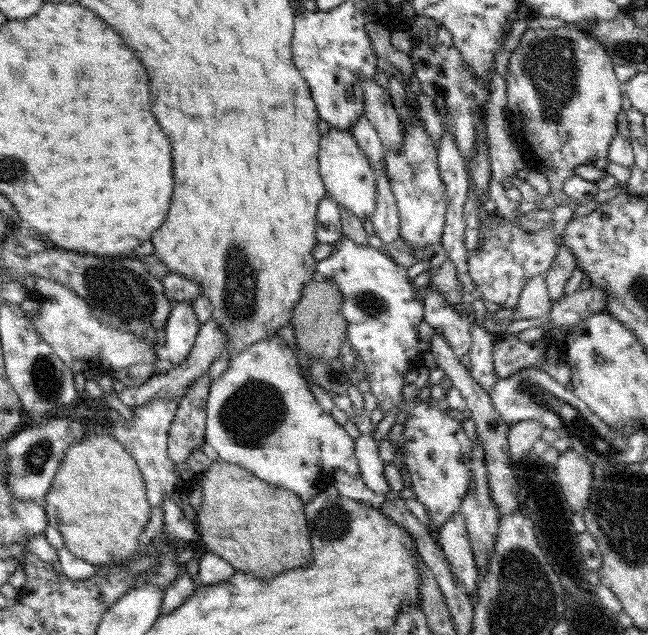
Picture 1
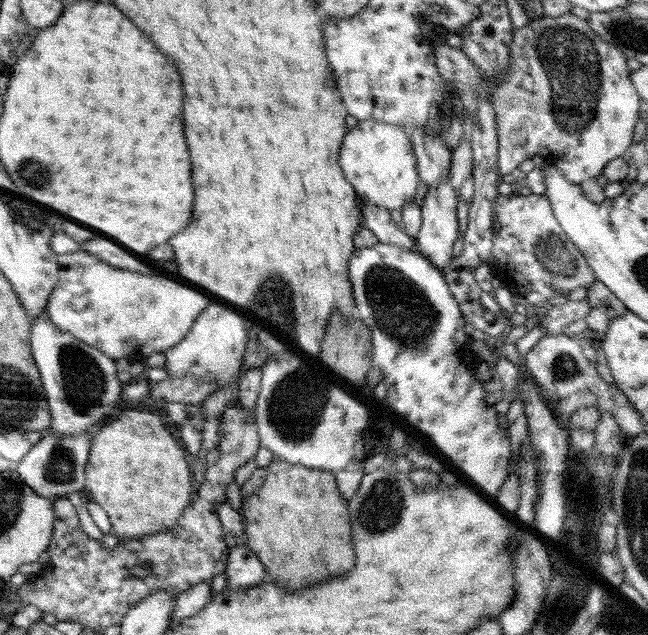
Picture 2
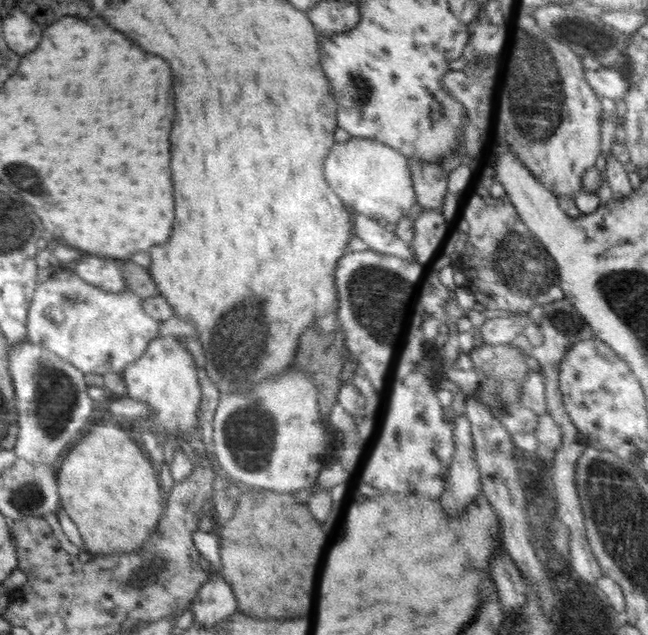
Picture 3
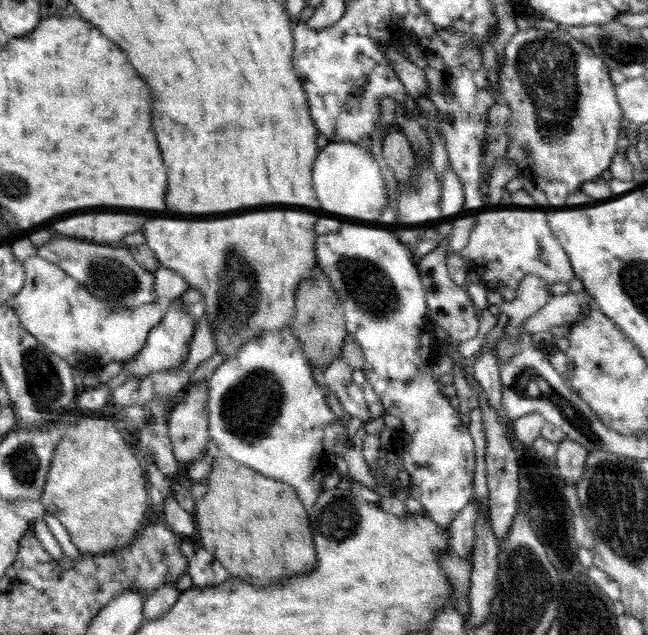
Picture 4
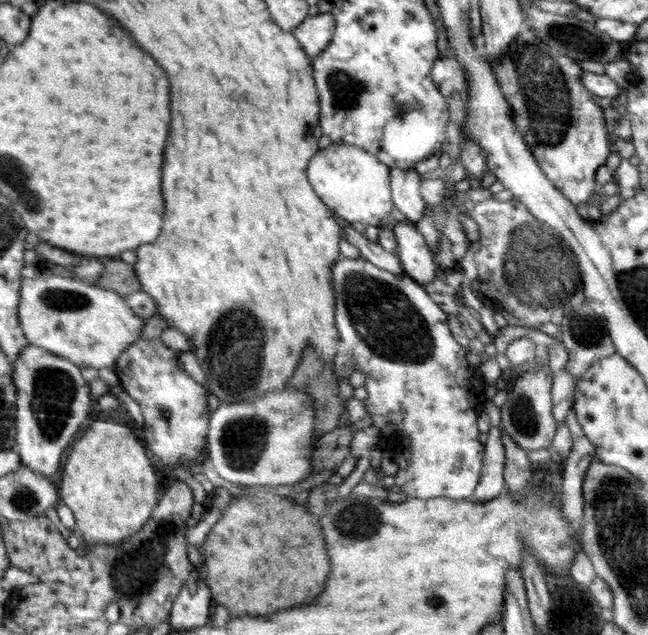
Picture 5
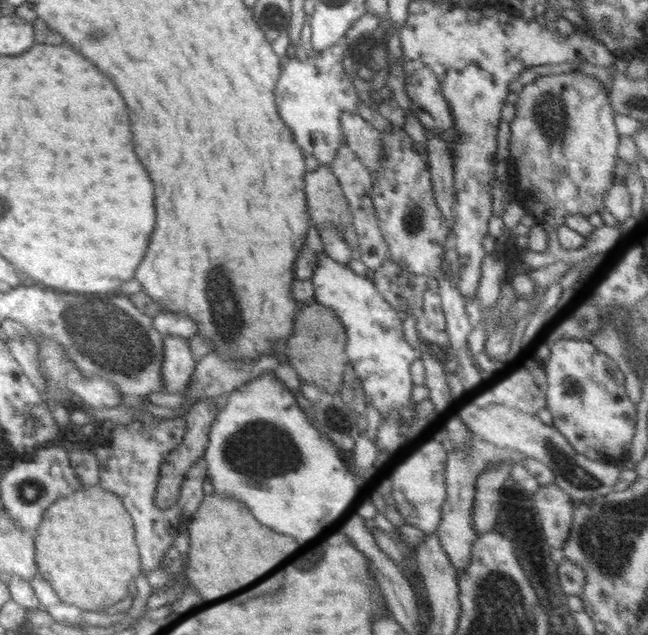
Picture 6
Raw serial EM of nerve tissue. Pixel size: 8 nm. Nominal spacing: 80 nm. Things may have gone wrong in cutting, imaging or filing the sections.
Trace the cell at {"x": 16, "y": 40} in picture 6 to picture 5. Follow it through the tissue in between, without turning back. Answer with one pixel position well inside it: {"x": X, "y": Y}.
{"x": 12, "y": 25}

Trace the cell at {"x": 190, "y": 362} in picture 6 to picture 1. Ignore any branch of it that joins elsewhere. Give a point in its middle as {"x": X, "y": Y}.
{"x": 181, "y": 332}

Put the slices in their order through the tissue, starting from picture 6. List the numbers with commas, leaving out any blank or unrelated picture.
6, 1, 4, 2, 3, 5

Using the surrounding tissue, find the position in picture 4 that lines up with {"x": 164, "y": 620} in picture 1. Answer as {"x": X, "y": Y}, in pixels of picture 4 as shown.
{"x": 157, "y": 615}

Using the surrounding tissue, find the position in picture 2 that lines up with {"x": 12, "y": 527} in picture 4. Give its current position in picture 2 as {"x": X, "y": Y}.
{"x": 48, "y": 514}

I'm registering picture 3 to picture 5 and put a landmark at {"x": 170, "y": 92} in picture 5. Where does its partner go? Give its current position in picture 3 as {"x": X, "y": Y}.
{"x": 179, "y": 83}

